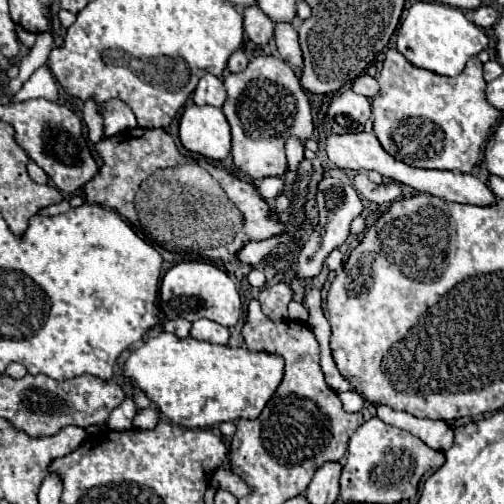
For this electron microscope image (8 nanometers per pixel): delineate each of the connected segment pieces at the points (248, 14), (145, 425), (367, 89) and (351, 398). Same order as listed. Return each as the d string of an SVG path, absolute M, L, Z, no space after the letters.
M251 5L243 11L243 27L245 27L245 37L249 41L253 41L255 45L259 47L265 47L271 39L273 39L273 29L275 29L275 23L257 7L257 5Z
M139 409L137 415L133 417L133 427L135 429L153 429L153 425L157 425L159 421L159 413L155 409Z
M361 73L361 75L353 81L351 89L353 89L355 93L359 93L359 95L365 95L367 99L371 99L371 97L375 97L375 95L379 93L377 81L375 81L373 77L369 77L367 73Z
M353 391L339 393L339 397L341 397L341 403L345 405L345 411L349 411L349 413L353 413L353 411L361 411L363 405L365 405L363 397L361 397L359 393L353 393Z

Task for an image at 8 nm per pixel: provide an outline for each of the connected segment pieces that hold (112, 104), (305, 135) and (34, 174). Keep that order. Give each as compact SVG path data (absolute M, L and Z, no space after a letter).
M107 101L103 109L105 119L105 137L113 137L125 129L137 127L135 115L121 101Z
M259 55L241 73L227 73L223 79L227 99L223 113L231 125L233 163L251 179L283 177L287 171L285 141L297 137L305 143L313 135L313 113L309 93L301 87L295 71L273 55Z
M29 161L29 167L27 167L27 171L29 171L29 177L31 177L33 181L37 181L37 183L43 183L43 185L47 185L47 183L49 183L49 179L47 179L45 171L43 171L43 169L41 169L37 163Z

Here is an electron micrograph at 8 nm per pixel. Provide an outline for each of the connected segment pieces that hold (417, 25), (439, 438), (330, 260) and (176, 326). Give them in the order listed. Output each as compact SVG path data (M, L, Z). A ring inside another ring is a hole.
M413 3L397 33L399 53L403 53L413 65L447 77L459 75L465 69L467 59L483 49L487 49L487 35L483 29L473 25L459 9L443 3Z
M375 405L377 417L383 419L389 425L395 425L399 429L405 429L413 435L417 435L423 443L427 443L431 449L447 451L453 445L453 429L439 419L417 419L409 413L401 413L391 409L389 405Z
M333 251L327 257L325 264L329 271L340 271L344 264L344 254L341 251Z
M173 319L173 321L167 321L163 327L165 327L165 331L175 333L177 337L189 337L191 323L187 319Z

